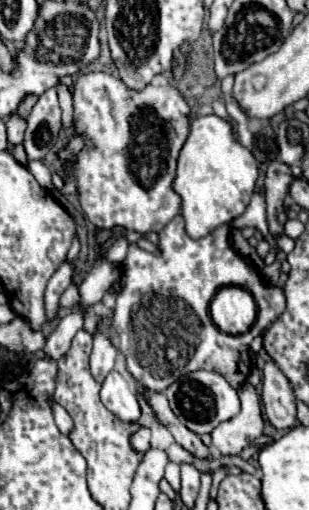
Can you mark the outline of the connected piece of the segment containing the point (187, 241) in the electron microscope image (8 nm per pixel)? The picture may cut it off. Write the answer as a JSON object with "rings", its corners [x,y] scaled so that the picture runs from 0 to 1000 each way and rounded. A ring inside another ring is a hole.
{"rings":[[[563,424],[524,455],[511,455],[511,490],[518,498],[472,494],[447,478],[414,482],[408,510],[395,514],[401,533],[401,561],[375,576],[375,604],[362,616],[356,651],[369,659],[369,678],[401,694],[408,722],[434,737],[440,749],[453,749],[466,761],[531,769],[557,749],[570,749],[589,733],[628,729],[628,725],[686,725],[738,745],[751,761],[777,761],[803,733],[809,733],[809,671],[848,655],[861,639],[874,639],[919,608],[919,573],[906,565],[854,561],[848,545],[835,541],[828,525],[770,498],[770,490],[751,478],[751,443],[718,439],[693,455],[680,455],[660,467],[615,467],[595,451],[589,424]],[[725,561],[790,561],[809,569],[809,576],[828,588],[835,620],[816,643],[796,655],[731,655],[718,651],[680,624],[680,592],[693,576]]]}

